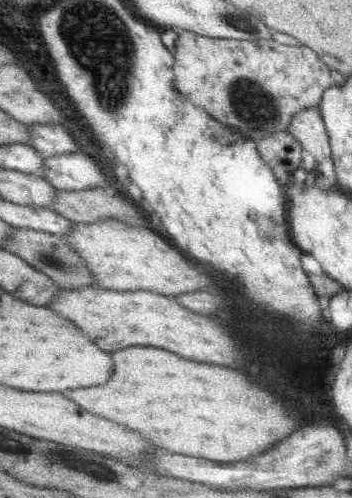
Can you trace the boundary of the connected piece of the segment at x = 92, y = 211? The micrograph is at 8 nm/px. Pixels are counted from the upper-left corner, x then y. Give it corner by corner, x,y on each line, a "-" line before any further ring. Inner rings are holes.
108,187
83,191
60,191
57,203
51,209
67,216
76,223
95,223
104,219
120,219
132,226
146,227
150,222
138,206
114,196

